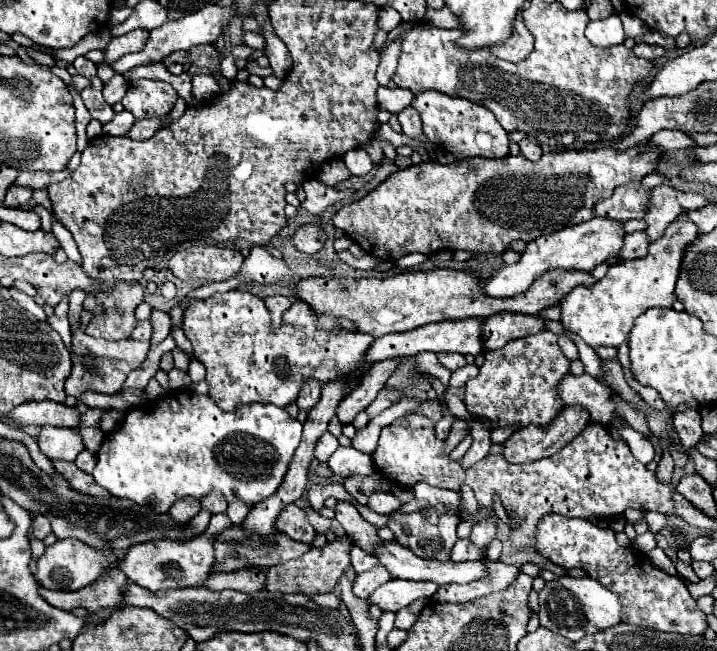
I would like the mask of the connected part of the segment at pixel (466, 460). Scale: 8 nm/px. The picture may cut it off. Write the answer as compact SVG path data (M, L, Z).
M476 420L473 421L470 434L472 436L471 447L461 459L461 465L464 469L470 468L477 461L487 456L491 447L491 432L482 427L480 422Z

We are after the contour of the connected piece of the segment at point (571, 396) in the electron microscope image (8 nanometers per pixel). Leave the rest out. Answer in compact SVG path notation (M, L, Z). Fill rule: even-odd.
M568 374L560 384L560 398L568 406L574 404L582 406L592 416L592 420L602 426L606 426L616 418L622 418L612 400L610 388L600 380L592 378L590 374L582 374L582 376Z

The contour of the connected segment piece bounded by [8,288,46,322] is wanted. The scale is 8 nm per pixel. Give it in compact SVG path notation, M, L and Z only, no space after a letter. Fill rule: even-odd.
M8 288L10 290L10 296L24 308L24 310L28 310L28 312L32 312L38 320L42 320L42 322L46 322L46 312L34 302L34 298L30 298L30 296L26 296L24 292L18 292L16 288Z

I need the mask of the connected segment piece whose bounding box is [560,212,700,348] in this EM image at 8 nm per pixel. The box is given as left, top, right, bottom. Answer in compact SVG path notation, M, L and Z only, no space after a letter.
M682 212L666 230L658 242L650 244L646 258L626 260L610 266L608 274L592 288L576 286L560 304L562 324L566 330L580 336L592 348L596 346L618 346L628 342L628 334L634 320L652 306L672 306L676 300L674 286L680 274L680 264L686 248L700 236L698 226Z

